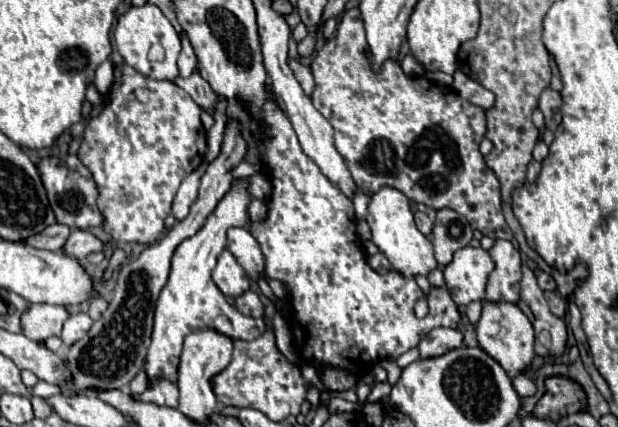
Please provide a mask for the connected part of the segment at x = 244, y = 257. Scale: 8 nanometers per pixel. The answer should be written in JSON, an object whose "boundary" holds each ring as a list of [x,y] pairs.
{"boundary":[[[231,228],[227,232],[227,236],[229,236],[227,248],[235,256],[235,260],[243,266],[247,276],[253,278],[255,282],[261,276],[265,276],[265,260],[263,260],[261,248],[259,248],[257,240],[249,234],[249,230],[247,228]]]}

